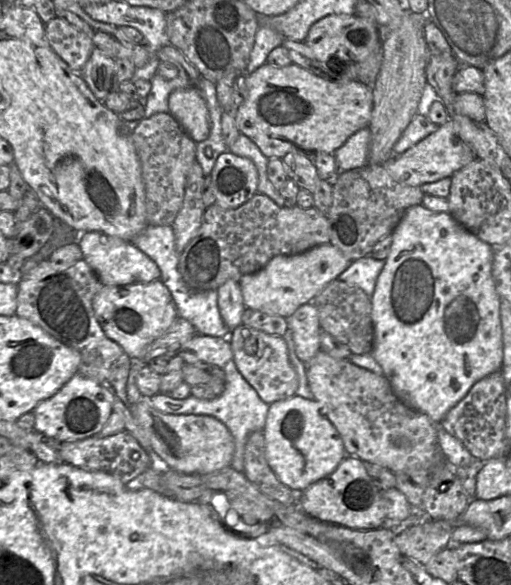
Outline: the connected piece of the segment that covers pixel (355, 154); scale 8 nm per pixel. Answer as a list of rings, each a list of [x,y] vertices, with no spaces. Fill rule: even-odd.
[[[364,128],[353,134],[333,155],[338,167],[338,175],[368,164],[371,132]]]

